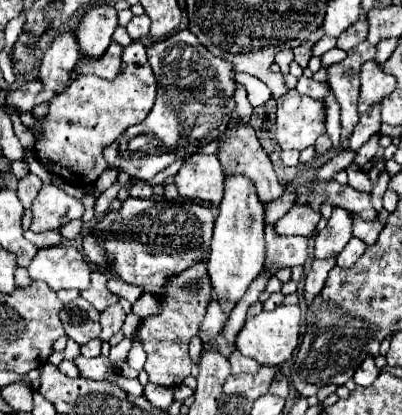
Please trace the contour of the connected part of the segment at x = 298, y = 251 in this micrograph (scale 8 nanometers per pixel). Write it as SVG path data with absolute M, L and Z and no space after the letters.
M273 224L265 226L265 268L261 274L275 276L281 268L301 266L307 258L307 238L305 236L279 236Z

